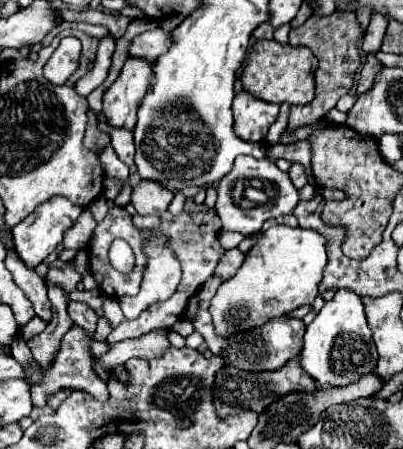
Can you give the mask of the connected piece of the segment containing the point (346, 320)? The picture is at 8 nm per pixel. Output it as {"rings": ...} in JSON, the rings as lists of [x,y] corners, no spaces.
{"rings":[[[338,289],[334,299],[326,301],[314,321],[306,327],[304,349],[300,351],[302,369],[320,385],[348,385],[374,371],[378,353],[366,323],[360,295],[350,289]]]}

